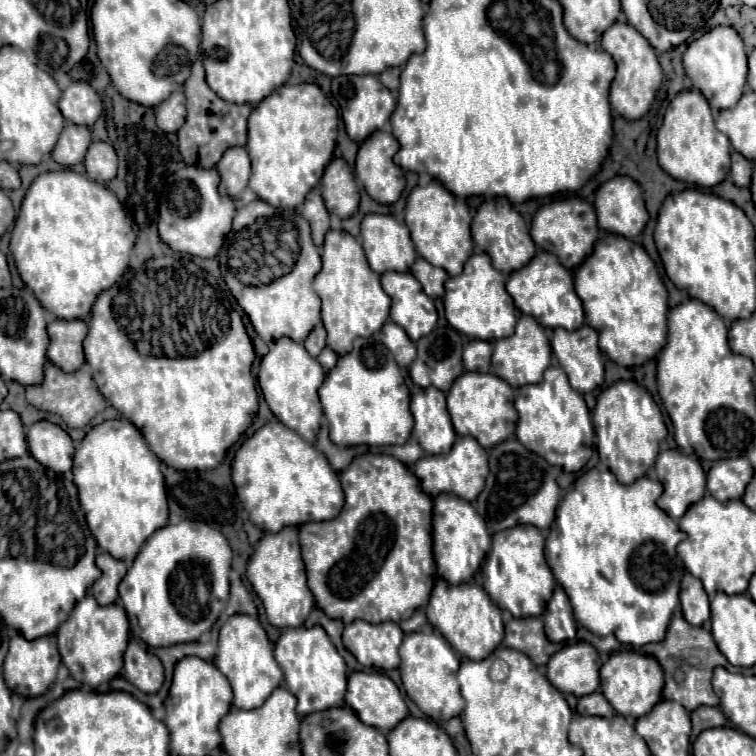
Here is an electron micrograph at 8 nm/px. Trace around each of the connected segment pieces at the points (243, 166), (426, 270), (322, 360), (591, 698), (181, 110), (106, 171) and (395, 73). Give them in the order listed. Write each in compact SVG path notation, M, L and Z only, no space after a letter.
M230 147L230 151L222 155L216 169L222 177L220 193L238 201L242 191L248 187L248 179L250 179L250 157L246 155L246 149Z
M418 257L414 265L410 267L410 273L420 281L422 289L430 297L442 297L444 295L444 281L448 279L448 273L442 271L440 267L434 267L426 263L426 259Z
M324 347L324 349L320 351L320 355L316 357L316 361L318 361L326 371L330 371L330 367L334 367L336 359L338 359L338 355L336 355L330 347Z
M594 691L590 695L582 695L578 699L576 711L580 715L600 715L600 717L612 717L614 709L610 707L610 703L606 703L606 697L600 691Z
M174 91L164 103L156 107L156 123L158 127L162 127L162 131L172 133L172 131L178 131L178 127L182 127L186 119L184 103L186 103L186 97L182 95L182 91Z
M92 141L84 157L84 167L90 179L98 183L108 183L110 179L114 179L118 167L118 157L114 147L104 141Z
M388 67L386 71L382 71L378 75L378 79L382 81L384 87L388 87L390 91L398 91L398 79L400 79L400 67Z

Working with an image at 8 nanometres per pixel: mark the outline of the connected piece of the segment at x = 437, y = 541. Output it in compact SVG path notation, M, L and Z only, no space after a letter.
M448 493L434 497L434 559L438 563L438 575L448 583L466 583L478 571L482 559L486 557L486 551L490 551L490 535L486 523L482 523L482 517L478 511L474 511L474 505Z

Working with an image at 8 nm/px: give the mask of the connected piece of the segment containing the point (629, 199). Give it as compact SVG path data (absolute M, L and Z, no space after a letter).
M618 175L602 183L594 199L598 225L604 231L636 239L648 223L648 211L642 189L626 175Z

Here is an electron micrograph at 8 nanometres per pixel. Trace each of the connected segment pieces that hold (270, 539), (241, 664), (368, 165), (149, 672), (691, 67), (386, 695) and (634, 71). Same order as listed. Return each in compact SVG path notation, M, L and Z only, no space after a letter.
M284 527L280 533L264 535L256 545L246 575L274 627L298 627L308 619L314 607L314 597L306 585L306 571L298 547L298 527Z
M236 613L232 615L220 629L218 651L214 657L214 665L226 675L234 691L234 707L238 709L254 709L266 701L266 695L274 691L282 683L282 669L272 655L272 645L266 637L266 631L258 623L258 619Z
M374 131L366 141L360 143L358 155L356 155L356 180L360 186L378 203L394 203L398 201L406 177L404 171L392 161L394 153L398 151L398 141L390 131Z
M130 643L124 651L122 677L144 693L156 693L164 681L164 669L156 655Z
M726 25L710 29L700 39L688 45L684 53L684 71L692 85L698 91L702 91L702 95L708 99L710 107L714 109L734 107L734 103L738 103L738 99L742 97L746 85L746 53L742 39L738 39L738 33Z
M364 671L350 673L348 691L346 691L346 705L358 715L358 719L362 719L362 723L376 727L384 733L394 729L408 715L408 707L400 695L400 689L384 673L364 673Z
M612 23L600 41L602 49L612 55L616 61L616 77L610 85L610 105L616 109L624 119L640 119L652 105L656 91L662 83L662 69L656 57L656 51L646 43L646 39L628 23Z

